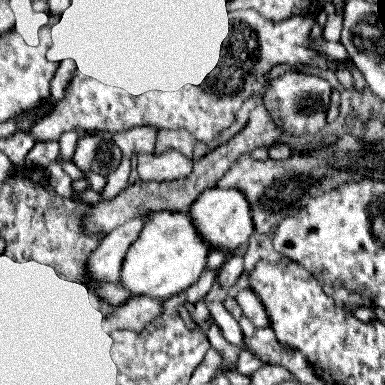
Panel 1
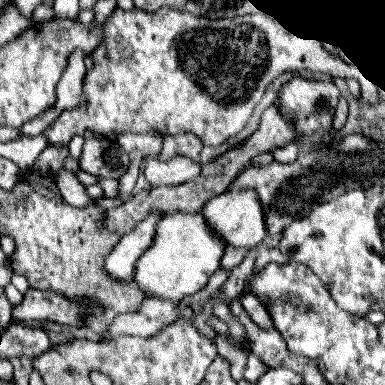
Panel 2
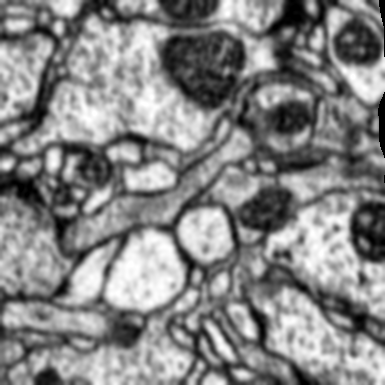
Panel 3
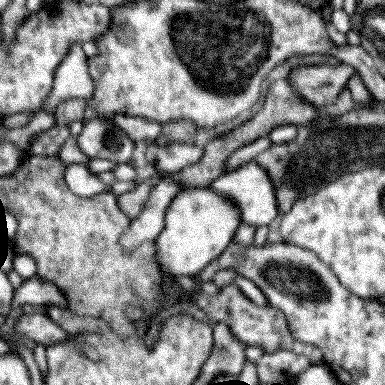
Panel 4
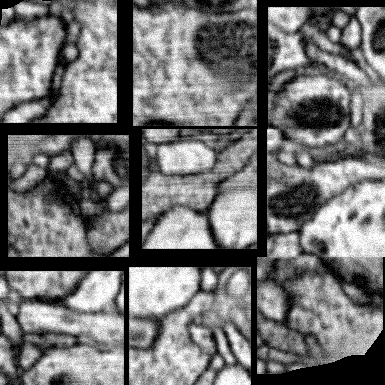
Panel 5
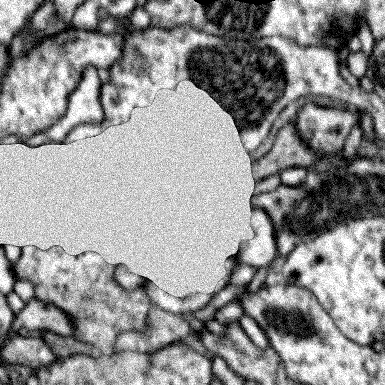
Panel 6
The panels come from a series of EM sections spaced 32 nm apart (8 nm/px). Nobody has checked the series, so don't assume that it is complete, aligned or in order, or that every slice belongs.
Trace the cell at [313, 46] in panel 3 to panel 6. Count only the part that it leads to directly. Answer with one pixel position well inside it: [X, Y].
[358, 63]

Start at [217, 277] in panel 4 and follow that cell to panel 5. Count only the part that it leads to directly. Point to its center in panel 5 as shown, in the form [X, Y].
[239, 283]

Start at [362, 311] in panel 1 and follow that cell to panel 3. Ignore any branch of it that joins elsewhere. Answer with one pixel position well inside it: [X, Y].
[344, 321]

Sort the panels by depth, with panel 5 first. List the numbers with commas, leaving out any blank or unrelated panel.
5, 3, 1, 2, 6, 4

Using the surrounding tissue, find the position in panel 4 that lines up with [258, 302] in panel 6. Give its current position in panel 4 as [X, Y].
[258, 262]

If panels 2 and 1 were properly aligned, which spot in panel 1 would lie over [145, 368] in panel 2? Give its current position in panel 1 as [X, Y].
[136, 364]

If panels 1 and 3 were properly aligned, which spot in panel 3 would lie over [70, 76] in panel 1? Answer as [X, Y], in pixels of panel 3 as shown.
[54, 90]

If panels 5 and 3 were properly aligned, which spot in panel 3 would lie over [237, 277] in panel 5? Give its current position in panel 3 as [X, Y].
[221, 277]

